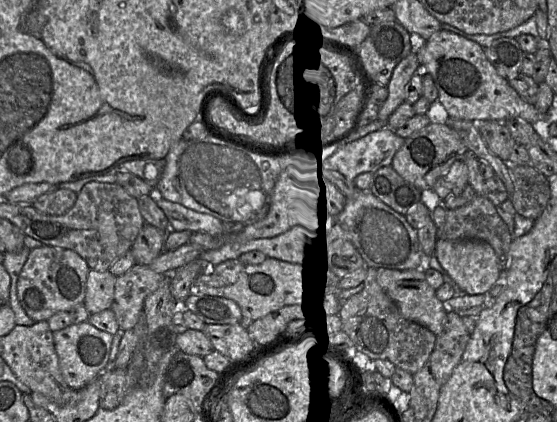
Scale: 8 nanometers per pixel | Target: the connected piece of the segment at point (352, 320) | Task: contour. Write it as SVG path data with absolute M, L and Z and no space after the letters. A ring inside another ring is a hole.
M367 268L364 288L343 301L339 307L341 327L349 335L352 344L373 360L388 359L411 374L420 370L430 357L436 335L428 328L405 319L376 279L377 268Z

